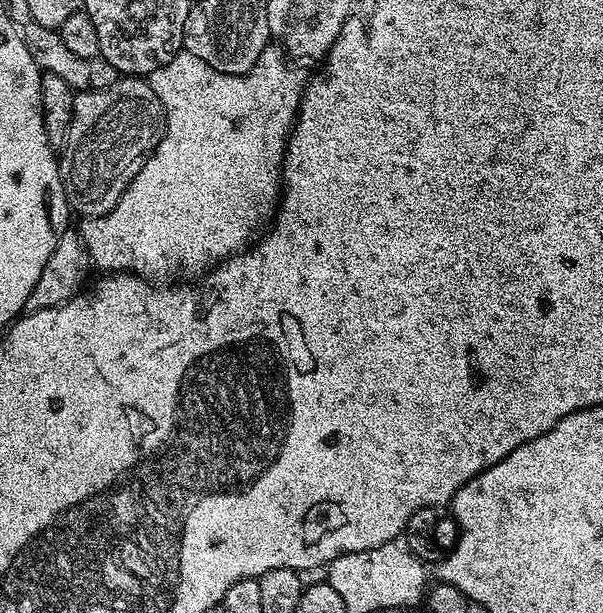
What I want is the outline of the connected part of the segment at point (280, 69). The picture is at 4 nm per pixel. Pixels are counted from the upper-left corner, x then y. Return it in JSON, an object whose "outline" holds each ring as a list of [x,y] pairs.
{"outline":[[[268,46],[260,54],[257,62],[250,67],[249,72],[241,76],[233,76],[227,72],[215,72],[212,66],[208,66],[208,62],[196,58],[196,54],[183,50],[174,55],[172,62],[168,62],[164,66],[160,66],[160,70],[150,73],[148,82],[160,98],[160,102],[166,111],[166,133],[157,151],[157,155],[162,156],[162,160],[166,164],[147,163],[144,171],[136,174],[136,178],[130,183],[128,190],[124,190],[120,202],[116,202],[116,206],[112,210],[108,210],[108,214],[91,216],[81,221],[80,235],[90,255],[91,265],[95,269],[106,268],[102,270],[110,274],[127,271],[143,278],[154,278],[154,275],[166,276],[173,264],[178,268],[203,268],[202,270],[206,270],[225,260],[226,257],[243,251],[251,243],[250,235],[265,220],[267,223],[273,217],[280,199],[282,157],[286,154],[286,141],[291,128],[294,127],[294,118],[282,116],[282,112],[278,112],[278,108],[290,108],[294,117],[297,116],[298,103],[302,100],[302,90],[306,87],[308,79],[307,73],[290,72],[285,59],[287,60],[287,57],[281,47]]]}

